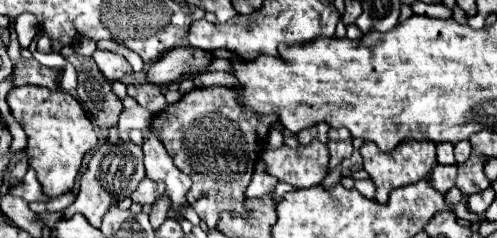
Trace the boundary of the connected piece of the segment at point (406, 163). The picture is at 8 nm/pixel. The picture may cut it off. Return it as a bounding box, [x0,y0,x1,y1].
[360,140,436,204]

